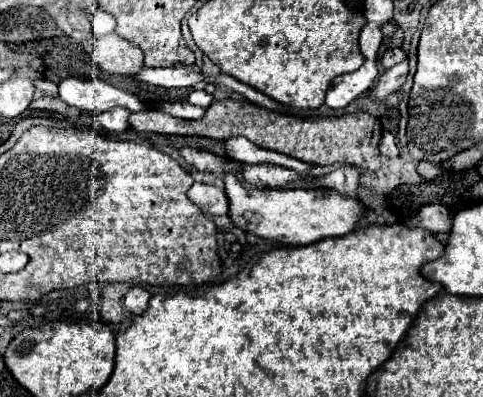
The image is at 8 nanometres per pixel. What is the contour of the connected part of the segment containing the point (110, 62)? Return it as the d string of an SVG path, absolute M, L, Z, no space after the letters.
M115 32L109 36L95 38L93 46L95 64L109 74L131 78L133 72L137 72L137 68L143 68L143 52L129 44L125 38L117 36Z

